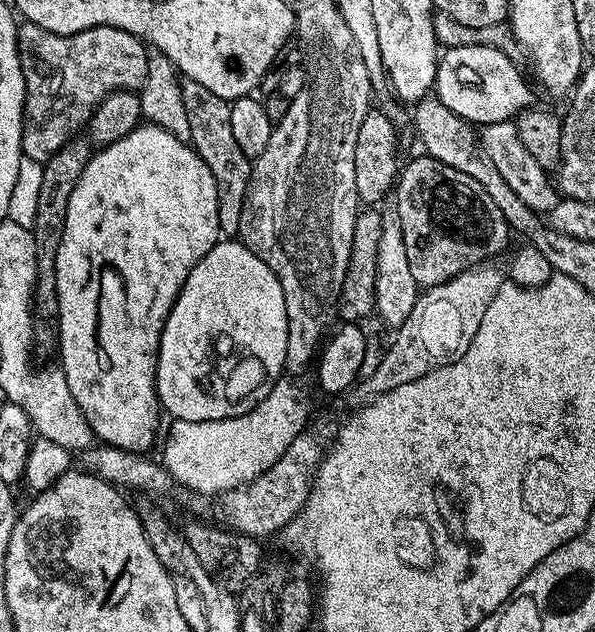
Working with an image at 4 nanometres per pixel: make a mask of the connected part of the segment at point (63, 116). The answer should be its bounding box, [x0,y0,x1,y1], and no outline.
[18,22,150,164]

